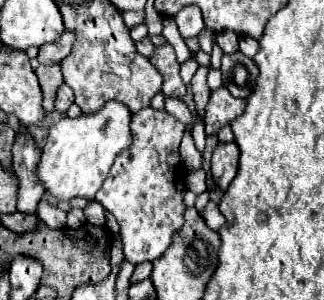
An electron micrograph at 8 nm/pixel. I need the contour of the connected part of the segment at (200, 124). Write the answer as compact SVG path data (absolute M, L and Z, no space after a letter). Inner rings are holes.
M196 116L196 122L194 122L194 128L192 128L192 138L196 142L196 148L202 152L204 150L204 140L206 140L206 134L204 134L204 120L200 116Z

